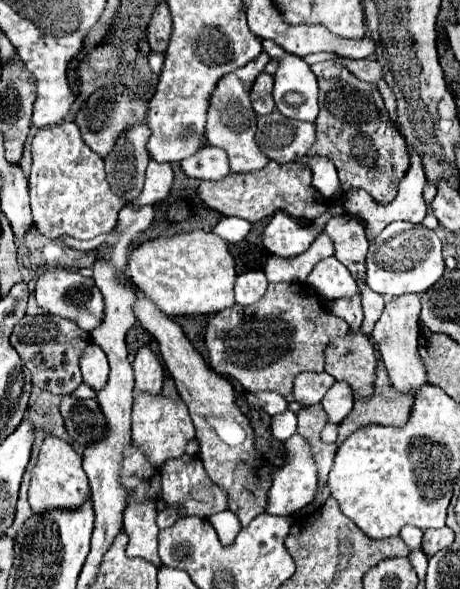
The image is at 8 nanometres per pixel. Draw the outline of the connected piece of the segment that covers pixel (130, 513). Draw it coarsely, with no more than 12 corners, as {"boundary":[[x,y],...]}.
{"boundary":[[128,503],[126,555],[160,567],[156,503]]}

